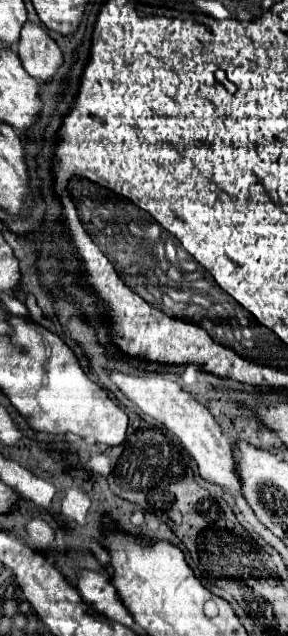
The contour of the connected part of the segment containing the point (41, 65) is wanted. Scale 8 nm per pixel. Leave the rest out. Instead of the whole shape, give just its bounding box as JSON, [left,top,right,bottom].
[16,21,62,81]

